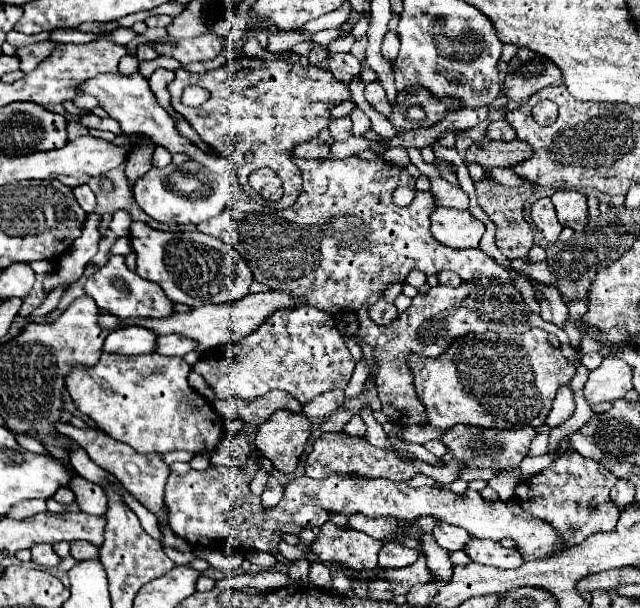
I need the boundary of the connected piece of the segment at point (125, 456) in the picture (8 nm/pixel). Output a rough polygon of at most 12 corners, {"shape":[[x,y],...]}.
{"shape":[[65,422],[73,438],[91,460],[159,520],[169,466],[163,454],[137,454],[101,430]]}

